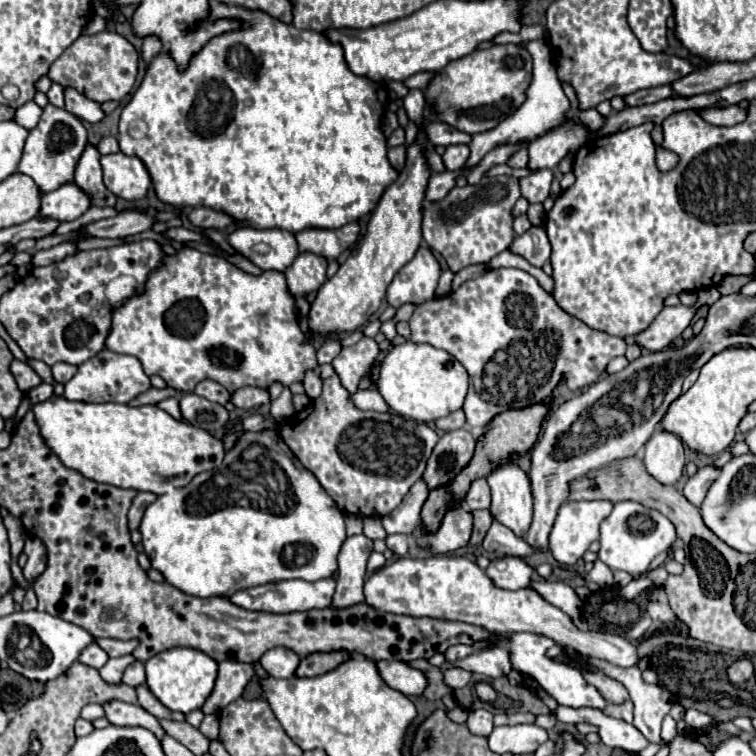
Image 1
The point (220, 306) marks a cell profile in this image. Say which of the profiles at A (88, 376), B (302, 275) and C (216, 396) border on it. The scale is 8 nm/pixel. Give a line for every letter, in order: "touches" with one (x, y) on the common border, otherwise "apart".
A: touches (130, 355)
B: touches (291, 294)
C: touches (214, 381)

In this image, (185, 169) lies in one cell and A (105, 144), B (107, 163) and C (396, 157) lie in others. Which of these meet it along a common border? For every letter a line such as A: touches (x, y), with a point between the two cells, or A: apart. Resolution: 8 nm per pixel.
A: touches (118, 143)
B: touches (142, 163)
C: touches (390, 162)

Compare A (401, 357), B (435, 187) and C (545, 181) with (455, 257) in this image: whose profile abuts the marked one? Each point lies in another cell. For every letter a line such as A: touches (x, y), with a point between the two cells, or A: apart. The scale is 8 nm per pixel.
A: apart
B: touches (440, 199)
C: touches (519, 188)

